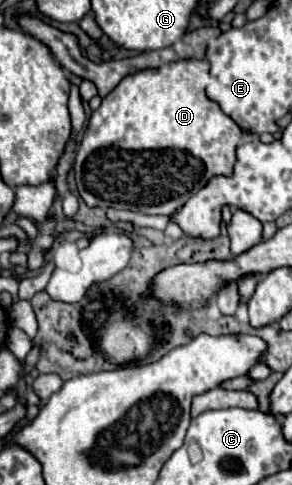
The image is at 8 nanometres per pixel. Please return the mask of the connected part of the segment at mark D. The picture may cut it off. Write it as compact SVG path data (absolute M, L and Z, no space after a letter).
M179 60L161 64L153 70L135 72L123 78L121 84L103 98L101 106L89 118L75 158L77 190L89 208L119 208L171 216L183 208L199 188L207 186L211 178L231 176L235 148L243 140L243 130L219 108L219 104L207 98L207 82L207 60Z

